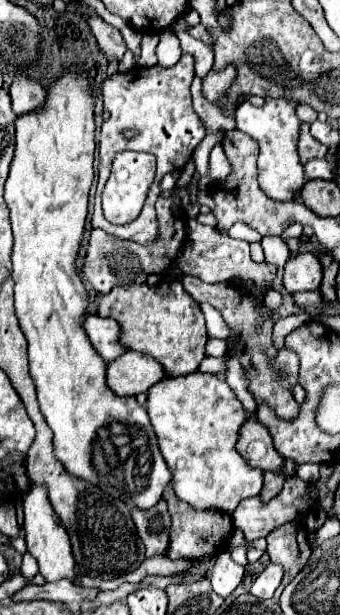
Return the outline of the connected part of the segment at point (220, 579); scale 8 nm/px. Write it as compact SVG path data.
M221 552L215 560L215 566L209 574L209 580L211 580L211 586L213 590L227 598L243 580L243 566L235 564L229 556L229 552Z

